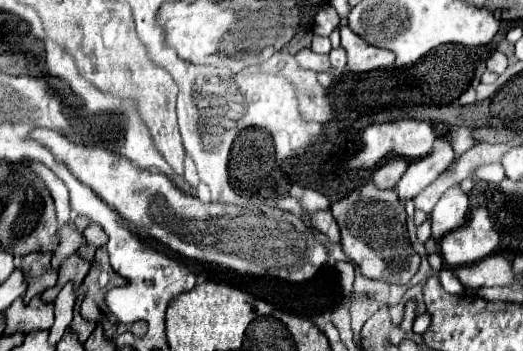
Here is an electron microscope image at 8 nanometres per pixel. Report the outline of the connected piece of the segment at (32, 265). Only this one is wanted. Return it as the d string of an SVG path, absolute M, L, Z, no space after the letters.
M30 253L22 259L22 269L28 281L26 297L24 301L30 301L34 295L40 295L46 287L52 287L58 279L58 271L52 269L50 265L52 253Z

